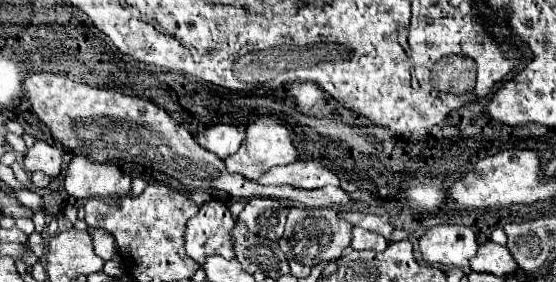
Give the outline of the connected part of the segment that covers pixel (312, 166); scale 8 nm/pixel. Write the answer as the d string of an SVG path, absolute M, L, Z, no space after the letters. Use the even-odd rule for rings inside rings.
M297 160L295 164L275 166L257 180L267 186L293 186L303 190L315 190L323 186L339 186L339 178L315 160Z

